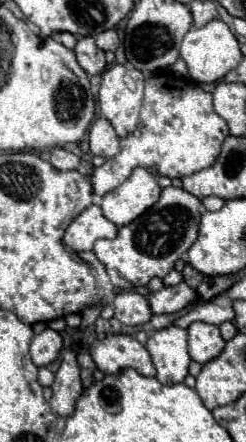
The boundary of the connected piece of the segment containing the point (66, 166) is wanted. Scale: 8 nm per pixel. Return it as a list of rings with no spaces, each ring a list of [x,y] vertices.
[[[55,147],[55,149],[51,149],[51,163],[59,171],[71,171],[71,169],[77,169],[79,157],[73,155],[73,153],[69,153],[69,151],[63,151],[61,147]]]

